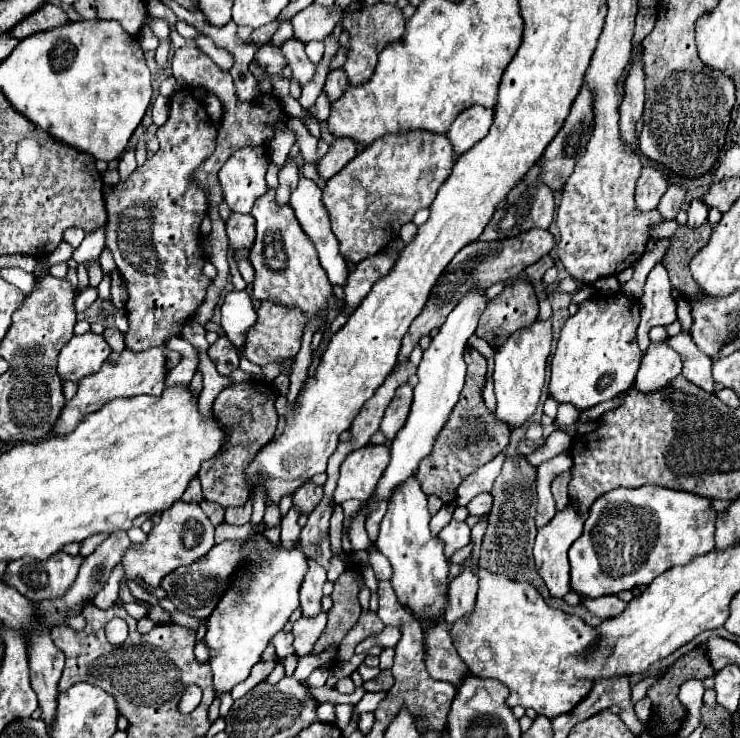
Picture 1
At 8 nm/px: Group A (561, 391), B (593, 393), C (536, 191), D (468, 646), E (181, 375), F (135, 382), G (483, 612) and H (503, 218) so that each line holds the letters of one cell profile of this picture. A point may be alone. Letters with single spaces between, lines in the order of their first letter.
A B
C H
D G
E
F

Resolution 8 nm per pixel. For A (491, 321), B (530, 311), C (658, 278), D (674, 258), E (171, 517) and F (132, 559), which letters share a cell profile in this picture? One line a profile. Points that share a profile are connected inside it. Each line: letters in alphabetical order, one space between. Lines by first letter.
A B
C
D
E F

